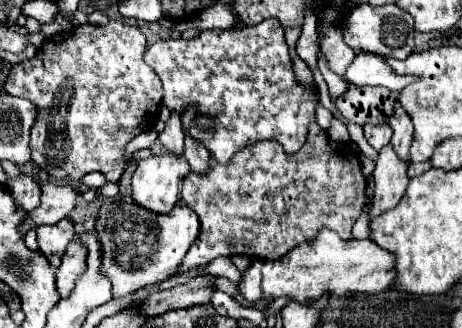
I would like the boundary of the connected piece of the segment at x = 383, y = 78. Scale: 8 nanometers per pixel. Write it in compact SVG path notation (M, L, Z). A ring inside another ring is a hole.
M358 53L350 67L346 69L346 79L352 85L364 87L364 85L382 85L388 87L394 93L400 93L410 81L410 75L400 75L396 73L384 57L374 55L374 53Z

